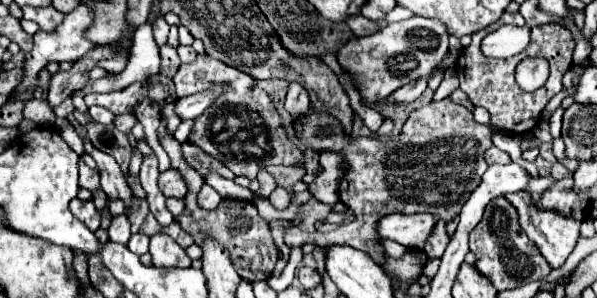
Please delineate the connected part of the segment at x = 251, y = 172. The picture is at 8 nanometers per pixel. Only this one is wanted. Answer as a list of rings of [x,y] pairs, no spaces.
[[[198,56],[198,60],[192,64],[182,64],[174,76],[174,86],[176,86],[178,96],[190,96],[216,82],[226,82],[228,90],[220,98],[216,98],[214,106],[210,106],[206,114],[202,114],[196,120],[192,134],[190,134],[192,144],[200,146],[204,152],[218,158],[236,176],[256,178],[258,168],[264,168],[270,164],[302,166],[302,150],[296,148],[286,138],[282,120],[276,114],[270,96],[256,86],[252,76],[228,64],[222,64],[214,58],[202,58],[202,56]]]

